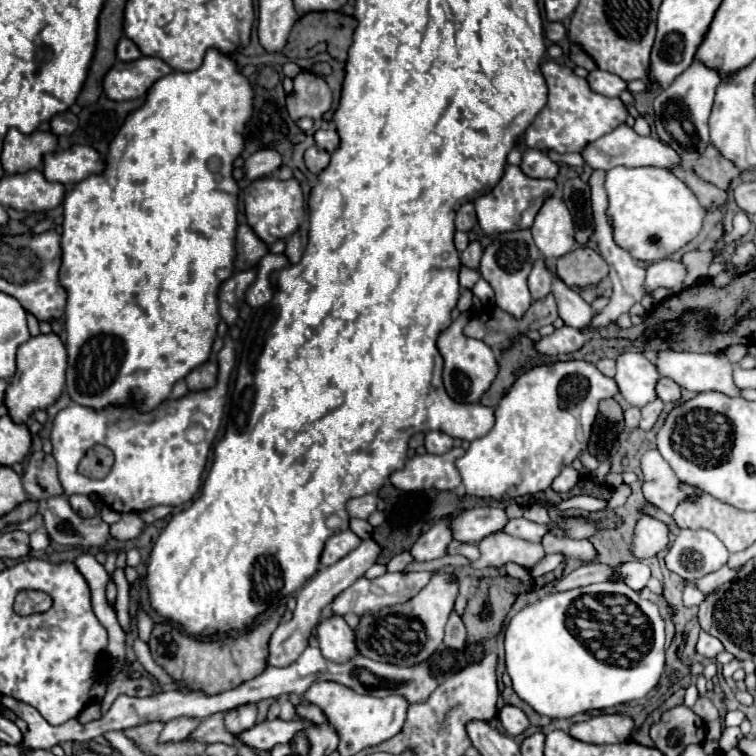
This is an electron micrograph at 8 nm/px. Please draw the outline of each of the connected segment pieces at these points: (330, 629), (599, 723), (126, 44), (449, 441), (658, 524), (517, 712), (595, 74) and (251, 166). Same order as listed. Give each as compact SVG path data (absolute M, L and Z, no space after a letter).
M325 617L317 623L315 635L319 641L321 653L331 661L347 661L357 655L353 641L353 629L345 623L343 617Z
M601 715L575 723L569 735L583 743L625 743L631 737L633 719L625 715Z
M121 37L119 43L117 43L117 59L119 59L119 61L135 61L135 59L139 59L139 57L141 57L139 47L137 47L131 39Z
M429 431L425 435L427 453L447 453L453 447L453 437L443 431Z
M643 515L635 525L633 555L639 559L653 557L667 547L667 541L669 541L667 525L655 517Z
M505 703L505 705L499 709L497 715L499 715L499 721L503 723L505 733L511 735L511 737L519 735L521 731L525 731L525 729L529 727L529 719L527 719L527 715L525 715L519 707L515 707L515 705Z
M593 69L587 75L589 87L605 97L619 97L621 91L625 91L625 81L613 73L607 73L603 69Z
M261 149L245 161L245 177L255 181L273 175L281 167L281 155L275 149Z

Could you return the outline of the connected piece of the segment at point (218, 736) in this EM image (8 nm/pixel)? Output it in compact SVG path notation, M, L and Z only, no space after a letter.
M213 713L207 719L199 723L199 727L191 733L193 739L199 741L209 741L209 743L229 743L229 745L241 745L241 741L233 739L233 735L225 729L225 713Z

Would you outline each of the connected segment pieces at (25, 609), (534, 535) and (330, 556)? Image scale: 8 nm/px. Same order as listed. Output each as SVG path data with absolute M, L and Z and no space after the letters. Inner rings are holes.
M21 591L14 601L15 612L23 616L45 612L51 605L52 599L41 591Z
M509 519L505 529L507 535L527 539L527 541L541 541L541 537L549 531L549 525L539 525L533 521L521 521L521 519Z
M349 529L331 535L325 543L323 553L321 553L321 565L337 563L341 557L345 557L349 551L353 551L359 543L361 543L361 539Z

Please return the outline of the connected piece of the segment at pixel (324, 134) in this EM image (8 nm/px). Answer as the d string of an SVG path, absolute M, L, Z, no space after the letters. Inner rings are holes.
M319 129L319 131L315 131L315 145L319 149L325 149L327 153L333 153L339 147L339 143L341 143L341 139L339 139L335 129Z

